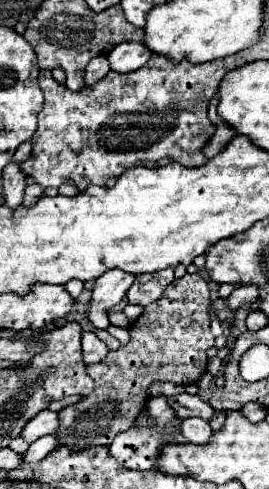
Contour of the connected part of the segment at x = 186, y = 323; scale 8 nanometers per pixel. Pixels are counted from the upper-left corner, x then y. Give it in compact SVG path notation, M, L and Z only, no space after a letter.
M186 273L180 279L174 279L164 295L144 307L142 315L130 325L130 341L122 347L118 347L116 351L110 351L106 355L104 361L100 363L92 363L86 365L86 369L90 371L90 377L94 381L94 391L86 397L82 397L78 403L64 407L58 413L58 429L54 433L56 441L72 451L82 451L88 449L92 445L104 445L108 447L114 439L114 435L118 435L120 431L126 431L134 425L134 421L138 419L138 415L142 413L142 409L146 407L148 401L148 389L152 383L158 381L172 381L176 385L192 385L196 383L204 373L206 373L206 365L208 365L208 347L214 345L214 335L210 333L208 327L208 303L210 303L210 289L208 283L204 279L200 279L200 273Z

